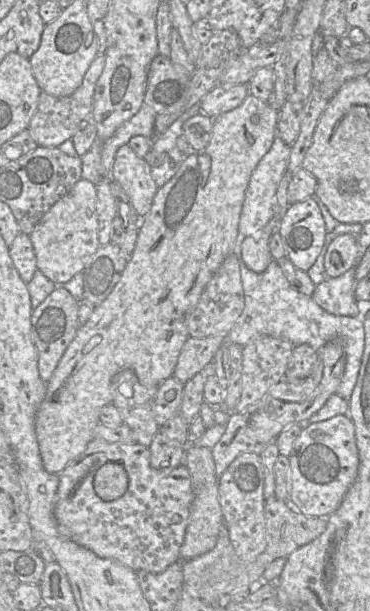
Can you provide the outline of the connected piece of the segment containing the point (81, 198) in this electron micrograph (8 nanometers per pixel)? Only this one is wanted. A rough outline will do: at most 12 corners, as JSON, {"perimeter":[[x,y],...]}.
{"perimeter":[[81,179],[28,235],[55,284],[99,246],[97,188]]}

